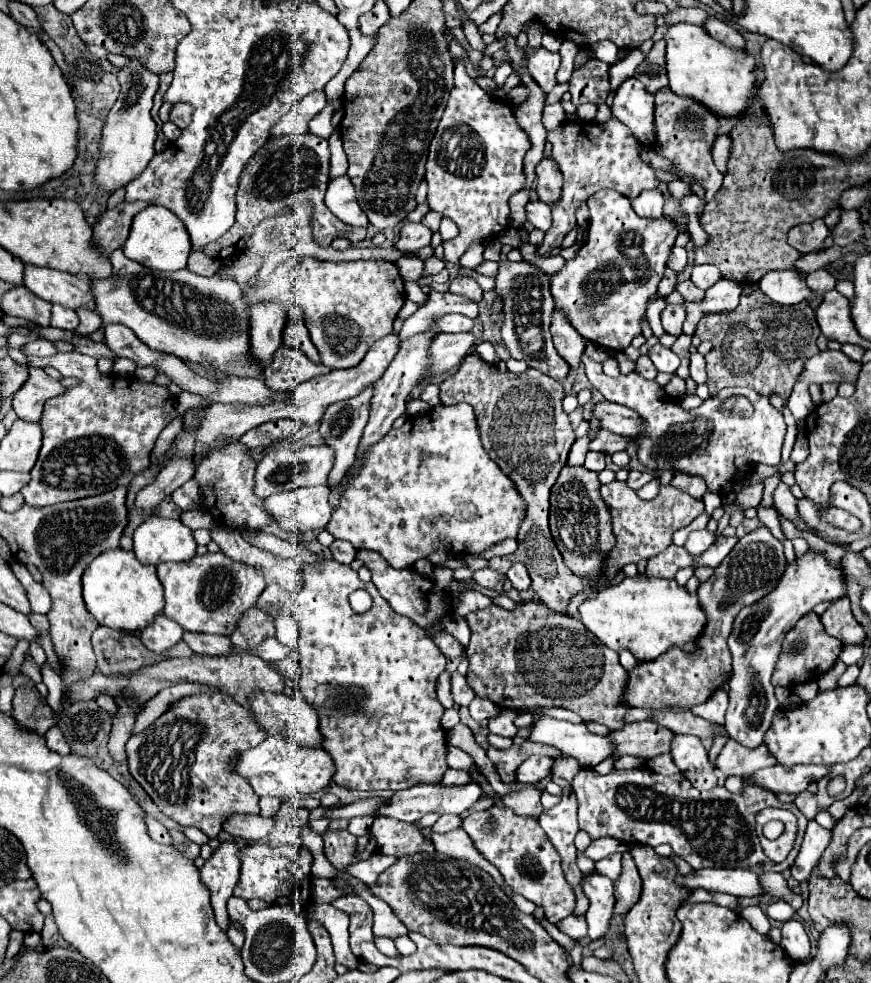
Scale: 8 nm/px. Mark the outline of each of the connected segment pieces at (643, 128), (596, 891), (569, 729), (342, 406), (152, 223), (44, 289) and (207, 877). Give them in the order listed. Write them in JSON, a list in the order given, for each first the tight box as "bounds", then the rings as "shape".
[{"bounds":[612,77,654,143],"shape":[[[636,77],[626,79],[618,87],[612,113],[628,125],[642,143],[654,143],[654,95],[650,95]]]},{"bounds":[584,873,616,941],"shape":[[[596,873],[584,879],[584,891],[590,899],[590,909],[586,913],[588,937],[592,941],[598,941],[606,937],[610,929],[610,919],[614,915],[614,903],[616,903],[614,887],[612,881],[608,881],[608,877],[600,877]]]},{"bounds":[530,717,616,767],"shape":[[[542,717],[532,725],[530,739],[560,749],[564,755],[574,757],[582,767],[594,767],[616,753],[608,735],[590,733],[584,723],[574,725],[550,717]]]},{"bounds":[320,389,372,487],"shape":[[[364,389],[364,393],[360,393],[360,397],[354,397],[352,401],[340,401],[336,405],[330,405],[328,411],[324,413],[320,433],[326,439],[326,443],[332,445],[332,449],[334,449],[334,465],[332,465],[332,469],[328,473],[328,479],[326,479],[328,487],[340,483],[342,477],[346,475],[346,471],[354,463],[354,453],[356,453],[356,445],[360,443],[360,433],[364,431],[364,425],[368,423],[370,397],[372,397],[372,389]]]},{"bounds":[122,205,190,271],"shape":[[[162,205],[148,207],[140,211],[130,227],[130,237],[126,239],[122,251],[128,259],[146,265],[148,269],[158,269],[158,271],[178,271],[186,269],[188,253],[190,253],[190,237],[188,231],[184,229],[184,223],[170,211],[164,209]]]},{"bounds":[24,265,96,311],"shape":[[[26,265],[24,269],[24,285],[48,303],[58,303],[72,311],[78,309],[94,309],[96,303],[90,291],[90,283],[86,277],[68,275],[64,271],[40,269],[34,265]]]},{"bounds":[200,841,240,931],"shape":[[[232,841],[222,843],[220,849],[214,851],[212,857],[200,869],[200,879],[204,887],[210,891],[212,911],[222,931],[228,931],[228,925],[230,925],[228,913],[226,913],[226,901],[232,895],[232,889],[236,887],[236,881],[240,875],[238,851],[240,849]]]}]

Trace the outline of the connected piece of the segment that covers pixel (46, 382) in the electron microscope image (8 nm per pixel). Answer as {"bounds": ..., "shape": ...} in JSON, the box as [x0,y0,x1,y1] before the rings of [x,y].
{"bounds":[12,369,66,423],"shape":[[[30,369],[30,377],[26,385],[14,395],[12,407],[22,421],[40,423],[44,403],[52,397],[62,395],[64,391],[66,387],[60,381],[48,377],[42,369]]]}

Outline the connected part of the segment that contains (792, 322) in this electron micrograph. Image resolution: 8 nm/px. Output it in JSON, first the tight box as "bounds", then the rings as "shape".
{"bounds":[696,287,820,399],"shape":[[[758,287],[742,293],[740,305],[732,313],[710,313],[700,319],[696,333],[702,341],[712,341],[714,349],[706,355],[708,389],[716,395],[724,387],[750,387],[764,397],[772,393],[788,399],[796,377],[800,377],[808,357],[816,355],[820,327],[816,313],[806,301],[786,307],[770,301]]]}

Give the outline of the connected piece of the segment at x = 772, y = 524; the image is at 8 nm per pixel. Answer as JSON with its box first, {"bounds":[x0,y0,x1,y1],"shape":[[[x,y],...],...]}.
{"bounds":[756,507,782,539],"shape":[[[756,507],[756,517],[760,519],[760,523],[764,527],[770,529],[770,533],[776,537],[776,539],[782,539],[782,531],[780,531],[780,525],[778,525],[778,517],[776,517],[776,511],[774,509],[766,509],[766,507]]]}

